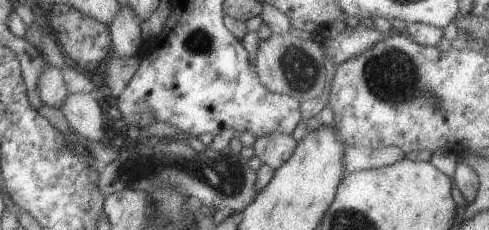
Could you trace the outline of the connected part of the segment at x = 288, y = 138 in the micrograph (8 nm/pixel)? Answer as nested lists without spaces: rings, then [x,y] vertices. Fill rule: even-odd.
[[[275,132],[275,134],[261,136],[255,140],[254,155],[258,156],[261,162],[267,164],[272,170],[277,170],[293,156],[297,143],[293,135]]]

